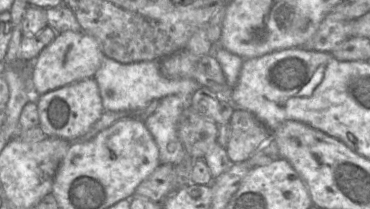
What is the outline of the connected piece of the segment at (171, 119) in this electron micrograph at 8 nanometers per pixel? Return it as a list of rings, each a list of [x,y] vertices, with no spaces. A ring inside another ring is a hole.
[[[168,95],[160,100],[159,107],[144,122],[158,148],[161,164],[177,165],[185,157],[185,148],[177,132],[181,113],[191,106],[191,96]]]

